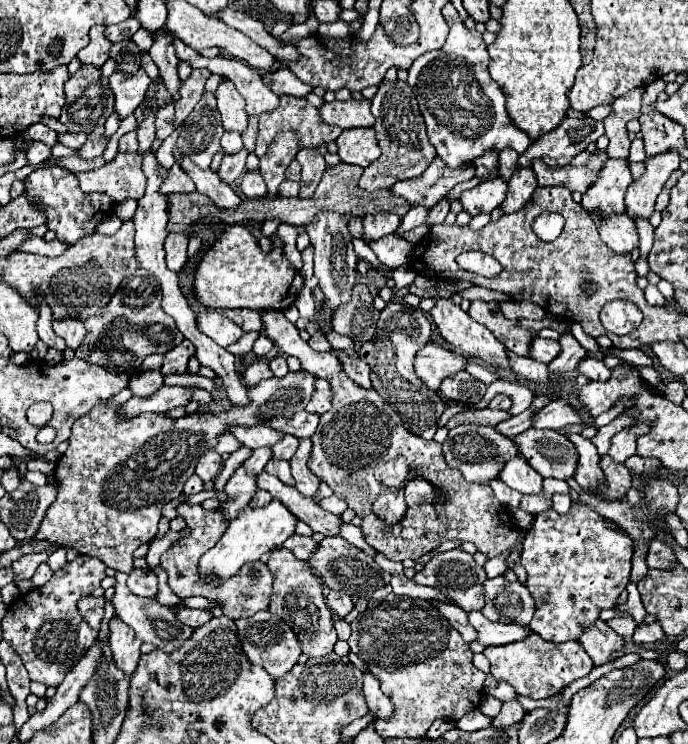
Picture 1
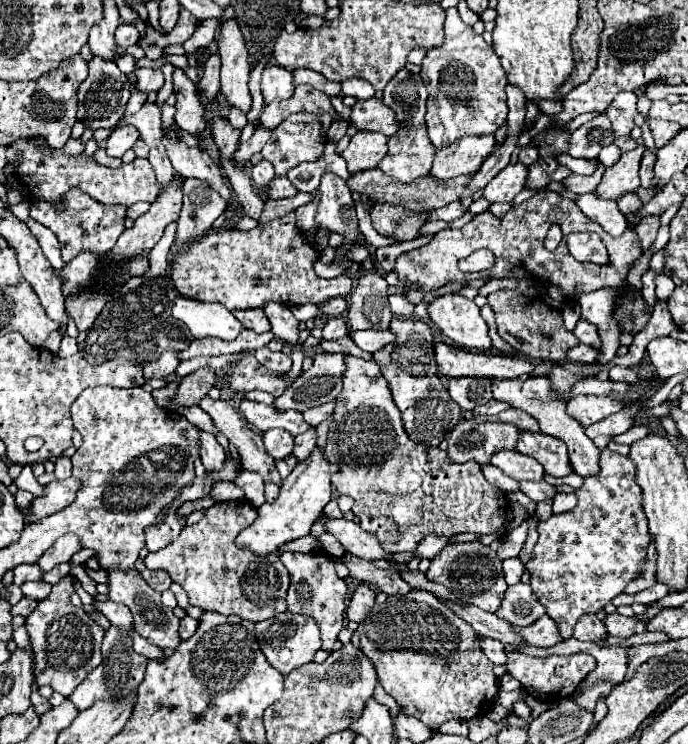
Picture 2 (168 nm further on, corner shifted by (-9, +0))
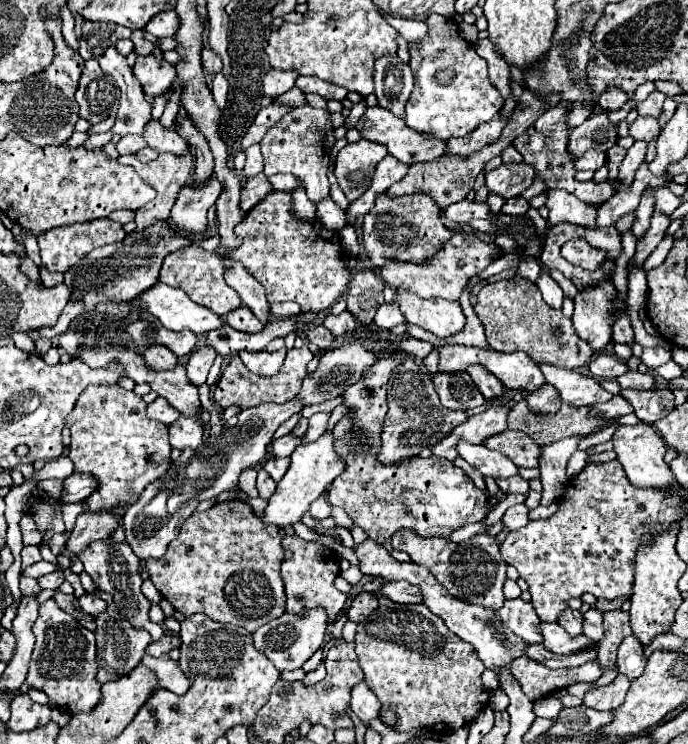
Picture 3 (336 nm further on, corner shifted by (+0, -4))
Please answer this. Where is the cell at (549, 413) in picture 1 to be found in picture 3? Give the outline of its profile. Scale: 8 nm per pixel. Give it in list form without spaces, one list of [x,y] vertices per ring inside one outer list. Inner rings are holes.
[[[613,396],[605,404],[589,406],[589,414],[597,416],[597,418],[617,418],[617,416],[625,416],[631,412],[633,412],[633,406],[629,406],[629,402],[623,396]]]

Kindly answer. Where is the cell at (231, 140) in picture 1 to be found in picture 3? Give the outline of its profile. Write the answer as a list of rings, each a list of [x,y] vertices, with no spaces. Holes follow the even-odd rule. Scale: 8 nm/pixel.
[[[217,74],[217,76],[213,78],[213,82],[211,82],[211,92],[213,92],[213,98],[215,98],[217,106],[219,106],[221,110],[225,110],[229,98],[227,98],[227,82],[225,82],[225,78],[223,78],[221,74]]]

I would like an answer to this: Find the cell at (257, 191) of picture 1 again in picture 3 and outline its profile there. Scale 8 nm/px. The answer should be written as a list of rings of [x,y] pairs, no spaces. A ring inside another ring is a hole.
[[[251,146],[249,150],[245,150],[245,154],[247,154],[247,162],[243,168],[243,176],[251,178],[251,176],[261,174],[263,172],[263,156],[261,156],[259,146]]]

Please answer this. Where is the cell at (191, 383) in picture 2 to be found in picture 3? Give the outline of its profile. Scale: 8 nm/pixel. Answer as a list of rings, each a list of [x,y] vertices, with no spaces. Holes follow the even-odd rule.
[[[199,344],[193,352],[191,358],[187,362],[187,378],[193,386],[203,386],[207,380],[207,372],[213,366],[215,360],[215,350],[209,350],[209,346]]]

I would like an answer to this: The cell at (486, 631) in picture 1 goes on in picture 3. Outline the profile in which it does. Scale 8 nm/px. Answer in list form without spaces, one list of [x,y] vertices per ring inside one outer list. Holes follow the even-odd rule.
[[[541,622],[541,634],[543,634],[543,646],[555,654],[573,654],[577,650],[593,646],[593,642],[585,636],[569,638],[569,634],[565,634],[565,630],[557,622],[555,624]]]

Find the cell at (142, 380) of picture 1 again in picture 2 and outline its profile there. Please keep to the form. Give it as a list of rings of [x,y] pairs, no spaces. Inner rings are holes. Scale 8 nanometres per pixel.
[[[166,350],[166,354],[162,354],[158,360],[144,366],[144,378],[166,378],[176,370],[178,364],[178,350]]]

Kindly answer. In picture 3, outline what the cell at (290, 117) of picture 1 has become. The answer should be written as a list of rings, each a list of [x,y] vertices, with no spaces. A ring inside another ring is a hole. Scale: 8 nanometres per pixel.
[[[293,86],[289,92],[285,92],[283,96],[275,98],[273,104],[279,104],[279,106],[289,106],[289,108],[299,108],[299,106],[305,106],[307,100],[305,100],[305,92],[299,90],[297,86]]]

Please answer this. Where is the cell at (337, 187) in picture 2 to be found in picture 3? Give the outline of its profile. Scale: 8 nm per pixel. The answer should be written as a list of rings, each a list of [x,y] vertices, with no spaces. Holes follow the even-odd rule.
[[[301,106],[297,110],[287,112],[261,140],[261,152],[265,158],[265,174],[273,176],[277,172],[291,172],[295,174],[307,188],[307,196],[311,202],[319,204],[321,200],[329,198],[329,180],[327,180],[327,164],[331,156],[331,148],[335,144],[333,126],[329,112]]]

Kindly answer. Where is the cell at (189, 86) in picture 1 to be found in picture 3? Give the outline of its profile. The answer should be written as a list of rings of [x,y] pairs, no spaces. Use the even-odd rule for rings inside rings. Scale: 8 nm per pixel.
[[[207,46],[203,48],[201,56],[203,56],[203,68],[207,70],[207,74],[217,74],[217,72],[221,72],[221,60],[219,60]]]

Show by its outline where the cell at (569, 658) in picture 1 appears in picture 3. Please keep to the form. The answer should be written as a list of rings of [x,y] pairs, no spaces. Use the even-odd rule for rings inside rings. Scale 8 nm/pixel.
[[[523,656],[515,658],[509,666],[511,674],[519,680],[525,696],[529,700],[541,700],[545,696],[555,694],[557,690],[563,690],[575,682],[595,682],[603,672],[597,666],[597,662],[587,662],[577,668],[559,668],[549,670],[547,666]]]

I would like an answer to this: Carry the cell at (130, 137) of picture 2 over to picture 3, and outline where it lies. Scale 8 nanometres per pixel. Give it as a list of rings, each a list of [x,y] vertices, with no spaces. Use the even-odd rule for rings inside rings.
[[[123,136],[117,142],[117,152],[119,154],[135,154],[135,152],[139,152],[145,146],[147,146],[147,142],[145,142],[143,136]]]

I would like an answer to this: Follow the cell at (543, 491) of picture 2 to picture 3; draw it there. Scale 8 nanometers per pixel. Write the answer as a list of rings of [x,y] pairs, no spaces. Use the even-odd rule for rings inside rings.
[[[521,476],[517,478],[505,478],[505,480],[497,480],[497,486],[505,492],[509,493],[519,493],[523,495],[528,495],[529,493],[529,482],[523,479]]]

